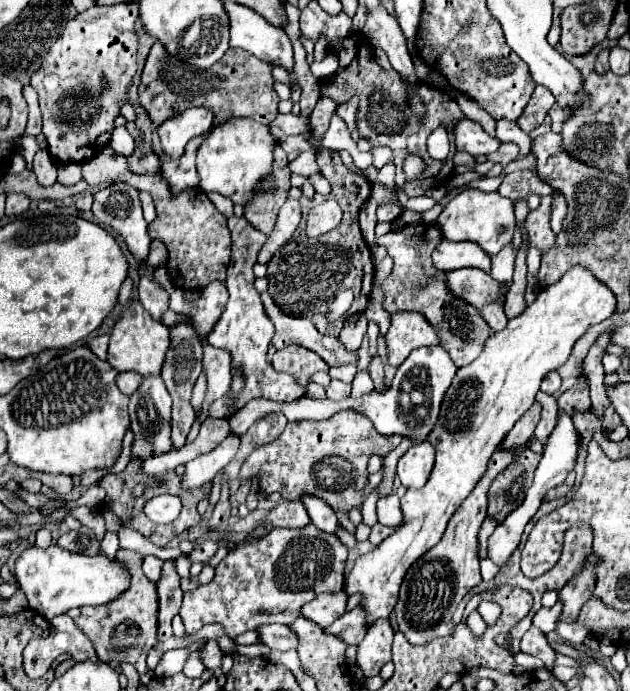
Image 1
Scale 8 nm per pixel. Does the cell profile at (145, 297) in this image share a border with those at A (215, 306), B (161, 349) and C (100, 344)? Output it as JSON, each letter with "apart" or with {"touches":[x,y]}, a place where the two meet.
{"A":{"touches":[161,287]},"B":{"touches":[148,312]},"C":"apart"}

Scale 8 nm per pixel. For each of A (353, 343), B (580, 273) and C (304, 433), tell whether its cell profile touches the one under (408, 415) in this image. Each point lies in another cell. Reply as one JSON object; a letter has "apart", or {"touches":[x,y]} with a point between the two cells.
{"A":"apart","B":{"touches":[441,402]},"C":{"touches":[372,422]}}

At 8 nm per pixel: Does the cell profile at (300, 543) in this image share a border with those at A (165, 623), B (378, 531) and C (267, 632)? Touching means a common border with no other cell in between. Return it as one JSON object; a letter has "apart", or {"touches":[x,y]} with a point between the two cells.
{"A":{"touches":[181,602]},"B":"apart","C":{"touches":[274,623]}}

